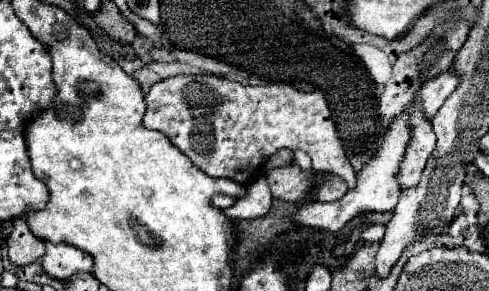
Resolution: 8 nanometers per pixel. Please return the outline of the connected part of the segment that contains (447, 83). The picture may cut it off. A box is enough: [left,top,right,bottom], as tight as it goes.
[418,71,460,117]

